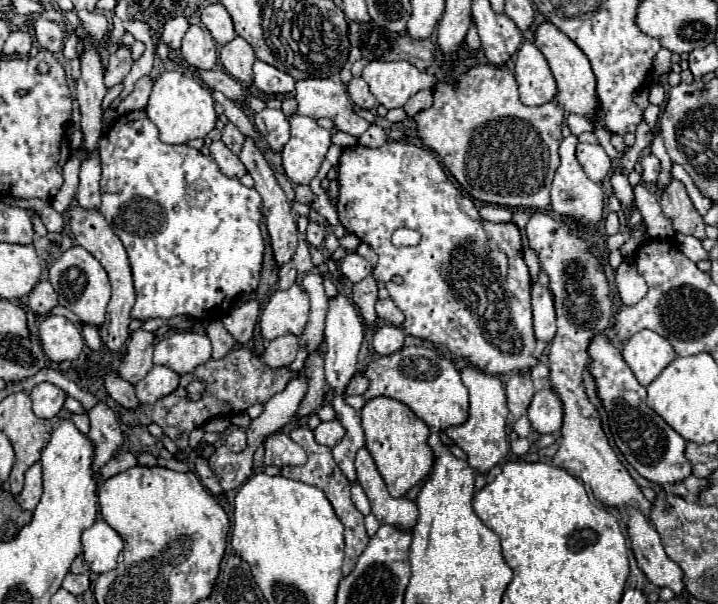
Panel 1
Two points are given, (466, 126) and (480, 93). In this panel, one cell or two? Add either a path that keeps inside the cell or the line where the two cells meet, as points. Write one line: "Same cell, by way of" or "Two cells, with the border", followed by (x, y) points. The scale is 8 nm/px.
Same cell, by way of (470, 108)

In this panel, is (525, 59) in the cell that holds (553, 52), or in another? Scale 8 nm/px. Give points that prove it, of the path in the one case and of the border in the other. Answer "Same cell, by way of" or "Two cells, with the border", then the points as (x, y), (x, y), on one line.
Two cells, with the border (534, 41), (538, 50), (544, 54), (544, 58), (548, 61), (548, 66), (554, 75), (554, 80), (556, 80), (557, 96), (555, 100)

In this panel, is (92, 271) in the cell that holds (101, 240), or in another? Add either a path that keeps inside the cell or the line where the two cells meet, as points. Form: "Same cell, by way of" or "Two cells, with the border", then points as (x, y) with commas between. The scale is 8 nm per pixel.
Two cells, with the border (75, 245), (82, 246), (84, 250), (90, 252), (108, 273), (111, 284), (111, 298), (106, 310), (105, 322), (99, 328)

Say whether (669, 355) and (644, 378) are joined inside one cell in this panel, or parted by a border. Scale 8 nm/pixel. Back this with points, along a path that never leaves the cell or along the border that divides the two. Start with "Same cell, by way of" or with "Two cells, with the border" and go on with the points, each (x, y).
Same cell, by way of (653, 370)

